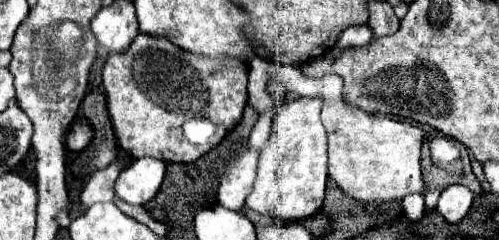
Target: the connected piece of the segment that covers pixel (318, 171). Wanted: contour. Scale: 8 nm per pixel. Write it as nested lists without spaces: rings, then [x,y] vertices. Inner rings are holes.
[[[299,96],[295,100],[283,100],[271,124],[271,136],[261,150],[247,208],[281,220],[301,220],[321,210],[327,182],[327,136],[319,118],[321,106],[321,98]]]

